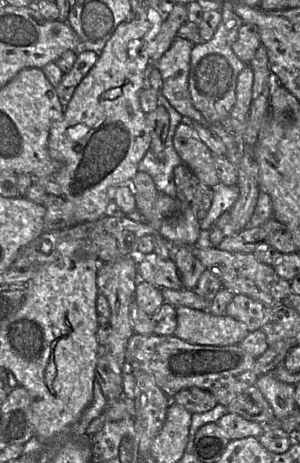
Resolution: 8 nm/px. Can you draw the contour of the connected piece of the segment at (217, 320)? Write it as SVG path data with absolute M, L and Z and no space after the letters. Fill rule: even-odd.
M185 306L175 307L177 327L174 336L197 345L239 344L249 333L247 326L228 315L216 316Z

